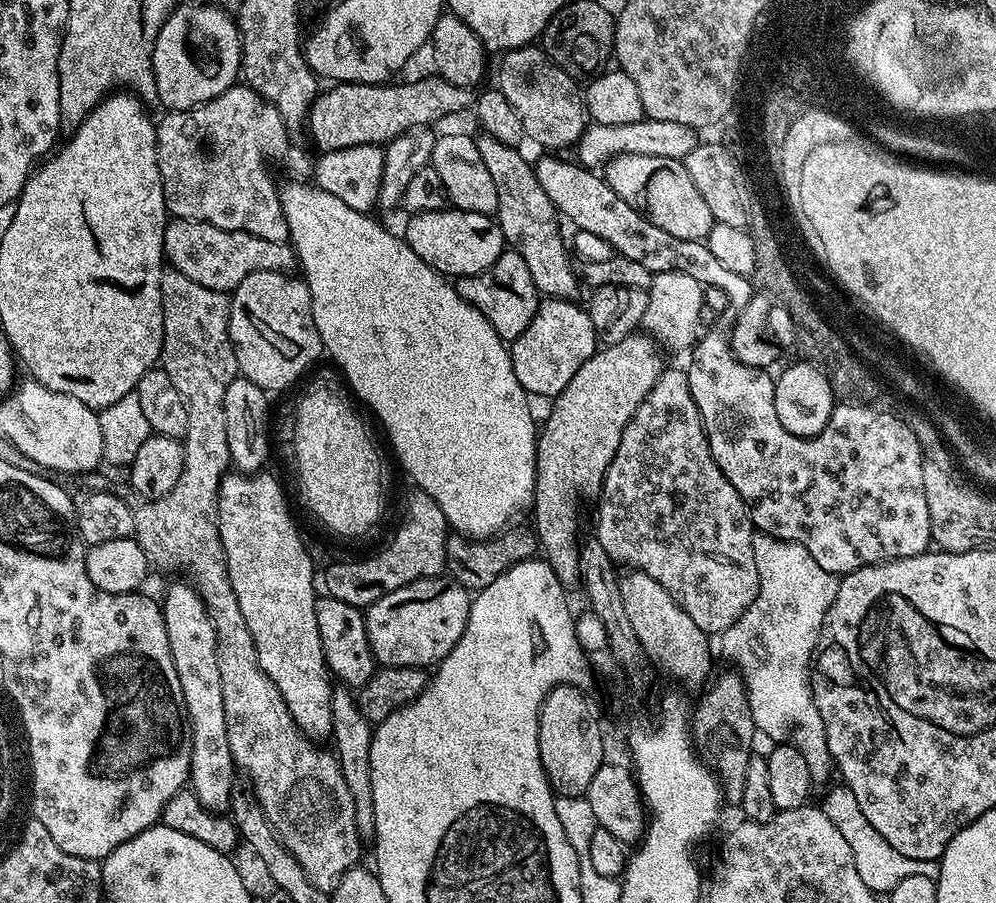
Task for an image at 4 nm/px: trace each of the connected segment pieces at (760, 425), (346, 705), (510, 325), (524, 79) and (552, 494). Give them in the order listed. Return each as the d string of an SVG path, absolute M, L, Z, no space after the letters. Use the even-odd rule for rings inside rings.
M544 154L540 161L535 161L536 177L542 190L546 190L546 198L550 198L557 213L567 223L569 220L573 224L573 229L602 238L615 255L639 262L653 274L681 272L690 274L690 278L699 284L726 290L728 308L715 317L716 325L697 339L691 349L692 361L686 364L686 371L690 394L694 398L694 406L698 406L710 454L718 470L726 474L730 486L734 486L734 490L738 490L744 499L753 525L779 540L806 546L822 570L837 574L847 574L862 566L882 564L886 560L917 556L919 552L929 551L932 544L930 510L926 510L926 490L922 490L924 449L921 437L916 437L917 429L907 419L899 420L894 413L876 408L880 406L837 403L828 425L816 436L790 434L790 430L778 422L778 410L774 410L775 379L771 375L768 377L765 369L746 366L732 352L730 337L736 314L752 301L754 295L751 279L742 274L733 274L708 249L704 240L674 238L674 234L666 234L662 226L654 226L654 222L618 198L603 175L579 163L559 160L556 156L559 155Z
M333 687L330 740L331 743L336 743L334 755L340 764L342 778L346 778L346 786L350 786L350 798L354 800L354 818L360 839L364 842L371 841L376 834L374 830L374 790L370 790L370 742L373 731L373 725L362 714L357 697L347 687Z
M511 250L504 251L498 262L494 262L494 266L490 266L482 274L461 276L455 281L455 285L458 294L477 308L482 318L486 318L486 322L494 326L496 333L505 342L517 340L522 330L530 326L530 318L534 318L542 299L542 294L534 286L534 278L530 278L526 258Z
M524 45L503 53L500 64L501 91L522 121L525 137L544 150L573 147L586 127L583 93L577 79L550 61L541 47Z
M633 334L622 338L622 342L605 344L591 356L566 382L566 390L559 392L551 401L552 409L548 417L542 420L536 438L536 495L532 497L531 515L536 515L534 531L538 541L539 551L543 559L558 574L558 578L565 586L581 579L580 573L580 508L576 503L583 496L599 497L600 486L604 483L604 476L608 472L610 462L618 450L618 442L622 442L622 434L630 422L630 418L642 406L646 394L658 382L664 371L665 361L660 361L661 345L657 344L647 334Z

